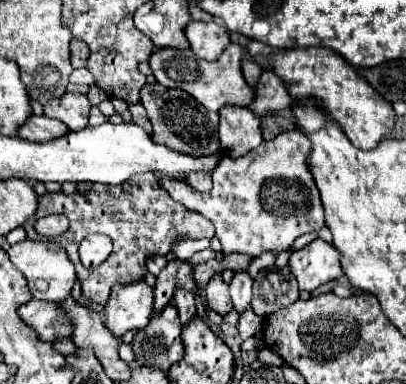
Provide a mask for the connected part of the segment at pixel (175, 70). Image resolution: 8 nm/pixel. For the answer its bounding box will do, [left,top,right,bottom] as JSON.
[150,42,254,112]

